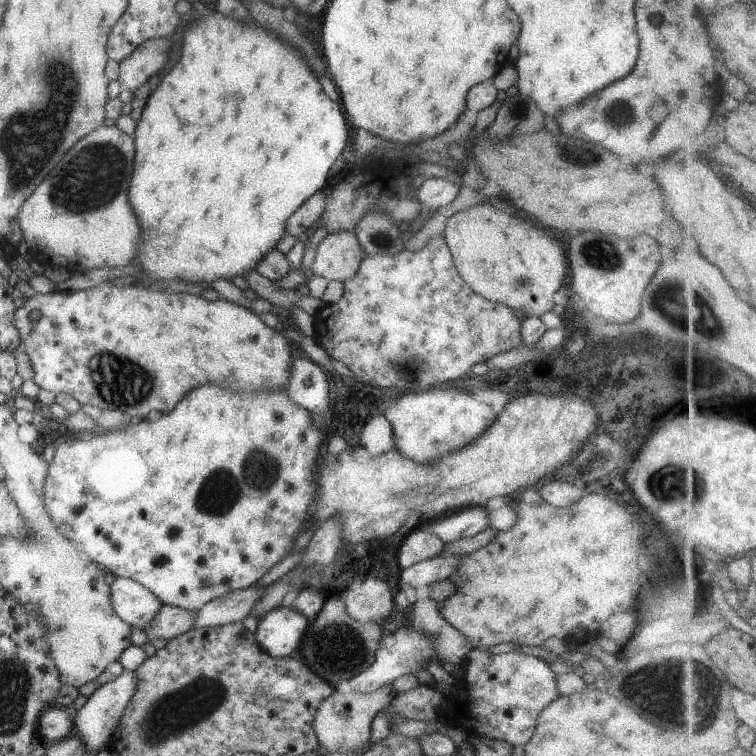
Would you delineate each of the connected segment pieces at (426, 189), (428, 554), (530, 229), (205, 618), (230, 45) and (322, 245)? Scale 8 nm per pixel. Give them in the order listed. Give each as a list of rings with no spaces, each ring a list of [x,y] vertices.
[[[428,178],[416,192],[416,198],[424,206],[427,206],[432,211],[436,211],[440,207],[450,204],[458,196],[460,189],[461,186],[457,183],[445,178]]]
[[[416,527],[410,531],[398,552],[397,563],[399,568],[405,569],[422,560],[436,558],[440,550],[444,550],[445,542],[442,542],[438,536],[426,532],[426,530]]]
[[[487,203],[476,204],[448,217],[443,235],[454,258],[456,270],[478,296],[522,310],[526,317],[540,317],[554,308],[554,294],[570,274],[569,260],[564,258],[558,242],[550,240],[540,228],[528,224],[526,220],[520,220],[519,212],[512,216]]]
[[[254,584],[210,600],[196,611],[194,627],[216,629],[216,626],[243,621],[262,598],[266,588],[268,586],[259,587]]]
[[[217,11],[210,16],[198,15],[193,18],[193,21],[191,17],[187,18],[182,29],[184,37],[180,60],[170,72],[161,75],[162,81],[150,94],[134,132],[136,142],[134,164],[136,166],[134,166],[134,178],[130,184],[130,204],[134,206],[140,218],[142,240],[144,240],[144,246],[142,246],[144,250],[140,252],[138,258],[134,258],[134,261],[140,262],[148,274],[154,274],[154,278],[180,278],[188,282],[202,282],[202,280],[210,282],[214,278],[230,280],[256,271],[256,264],[270,250],[276,248],[278,240],[286,234],[286,220],[312,194],[316,194],[323,188],[328,181],[326,178],[333,162],[338,156],[347,152],[346,140],[350,134],[348,134],[348,126],[342,115],[341,103],[330,100],[324,94],[320,82],[312,74],[312,69],[292,44],[286,44],[280,38],[272,36],[256,22],[242,22]]]
[[[355,230],[329,232],[317,244],[315,260],[310,271],[324,276],[327,281],[345,283],[356,276],[361,262],[366,258]]]

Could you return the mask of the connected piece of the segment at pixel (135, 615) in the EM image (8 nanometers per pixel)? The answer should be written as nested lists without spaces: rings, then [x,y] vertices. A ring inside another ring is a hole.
[[[116,577],[110,590],[116,614],[127,622],[130,628],[144,630],[162,608],[160,600],[157,600],[153,592],[134,580]]]

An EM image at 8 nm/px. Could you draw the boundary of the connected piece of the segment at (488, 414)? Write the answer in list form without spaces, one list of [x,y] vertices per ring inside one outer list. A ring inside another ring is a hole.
[[[469,388],[456,390],[426,390],[418,394],[406,394],[395,401],[395,406],[384,412],[394,430],[394,447],[402,456],[418,464],[434,464],[446,454],[466,448],[480,438],[486,428],[496,420],[494,410],[482,401],[476,402]]]

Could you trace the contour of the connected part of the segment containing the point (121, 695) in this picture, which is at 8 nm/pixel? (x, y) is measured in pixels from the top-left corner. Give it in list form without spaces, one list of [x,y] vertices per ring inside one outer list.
[[[123,670],[118,679],[101,685],[88,697],[87,702],[80,708],[73,720],[75,724],[74,733],[85,745],[86,752],[100,754],[106,746],[109,746],[110,740],[118,728],[120,718],[122,718],[122,712],[132,698],[136,684],[138,684],[136,671]]]

